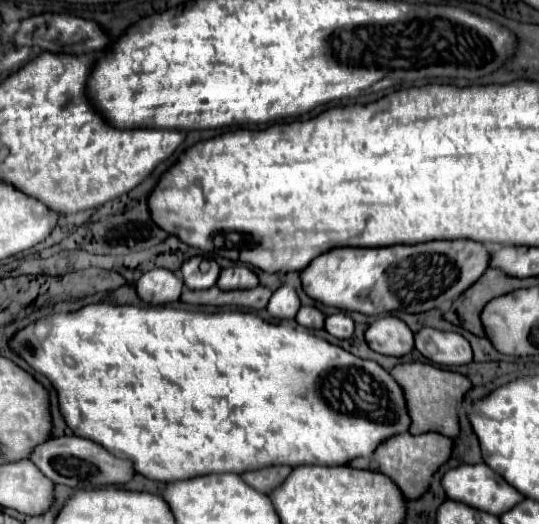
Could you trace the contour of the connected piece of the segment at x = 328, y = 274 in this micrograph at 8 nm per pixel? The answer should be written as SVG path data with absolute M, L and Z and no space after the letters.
M436 240L436 242L424 242L424 244L398 244L388 248L334 248L326 254L320 254L310 266L300 272L302 290L326 304L340 310L356 310L366 316L378 316L388 314L396 310L404 312L426 312L430 308L444 308L448 302L454 302L468 286L472 286L488 268L490 254L488 250L474 240Z

